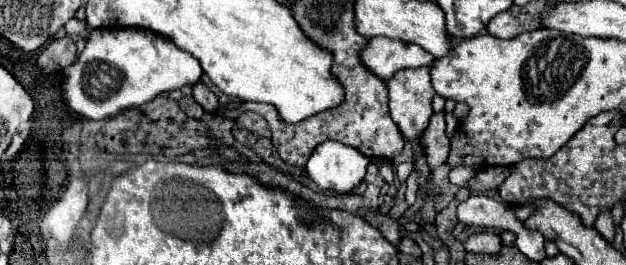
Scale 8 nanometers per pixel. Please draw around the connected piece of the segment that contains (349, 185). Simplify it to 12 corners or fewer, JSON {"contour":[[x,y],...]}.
{"contour":[[338,141],[314,149],[306,171],[322,189],[346,193],[368,159]]}

